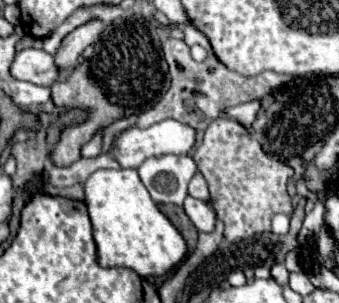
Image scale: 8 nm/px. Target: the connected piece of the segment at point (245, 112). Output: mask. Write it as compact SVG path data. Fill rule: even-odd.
M250 100L250 102L244 102L240 106L232 106L226 110L226 114L230 114L234 120L238 120L240 124L244 124L244 128L250 128L256 118L258 118L258 112L260 112L260 100Z

